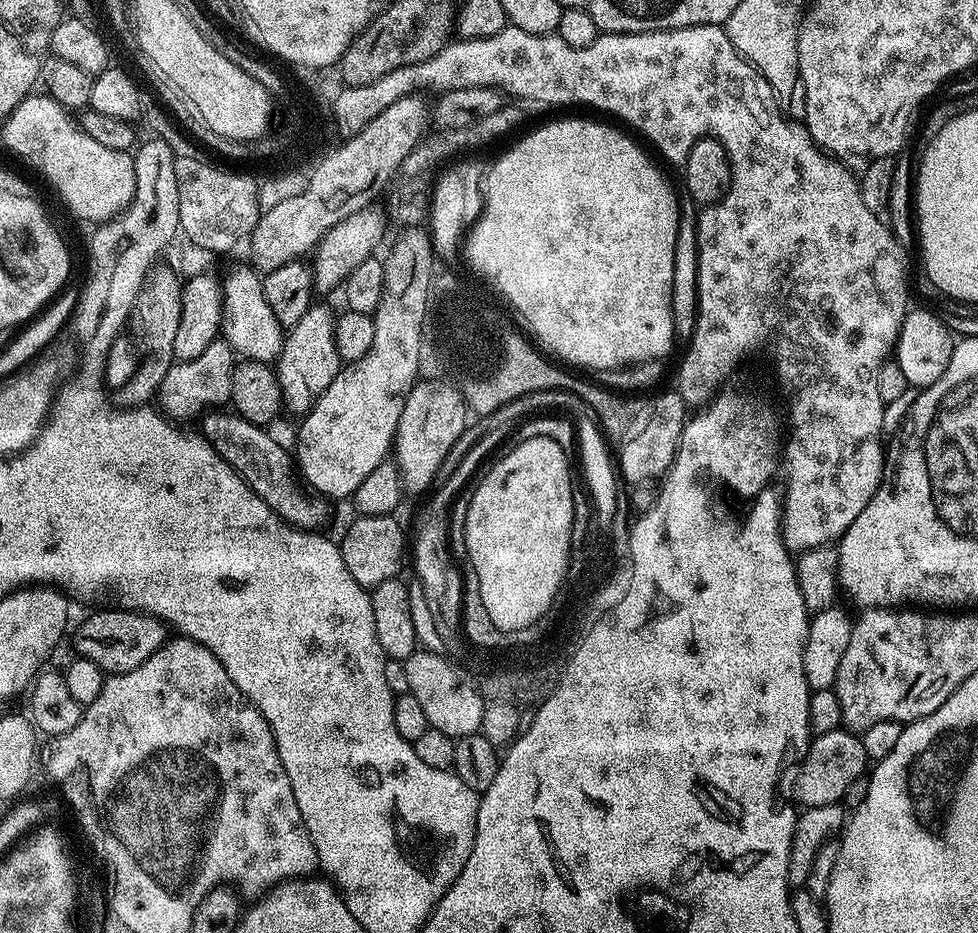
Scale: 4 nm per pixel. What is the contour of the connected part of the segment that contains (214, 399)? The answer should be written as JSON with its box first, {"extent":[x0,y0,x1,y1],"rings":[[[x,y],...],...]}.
{"extent":[158,338,233,422],"rings":[[[223,338],[210,342],[210,346],[206,346],[206,351],[198,354],[198,358],[173,362],[170,370],[166,370],[166,378],[162,378],[158,393],[159,411],[173,422],[184,422],[180,420],[203,417],[215,404],[227,405],[232,399],[230,378],[233,363],[233,350]]]}

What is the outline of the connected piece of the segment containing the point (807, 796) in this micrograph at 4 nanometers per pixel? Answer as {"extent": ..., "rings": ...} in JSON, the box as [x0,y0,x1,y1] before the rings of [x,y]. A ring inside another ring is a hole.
{"extent":[782,730,869,809],"rings":[[[847,730],[827,732],[816,736],[809,743],[808,753],[805,756],[799,757],[785,767],[782,773],[782,784],[783,787],[788,787],[787,799],[795,802],[801,809],[840,804],[846,790],[850,790],[850,782],[865,775],[869,764],[863,739],[859,735]]]}

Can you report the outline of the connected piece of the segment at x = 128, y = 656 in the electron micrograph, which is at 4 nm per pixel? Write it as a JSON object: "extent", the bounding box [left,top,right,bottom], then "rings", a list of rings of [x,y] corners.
{"extent":[71,610,166,674],"rings":[[[115,610],[116,612],[92,612],[71,633],[72,644],[76,647],[77,657],[94,662],[105,674],[129,672],[150,654],[157,652],[166,639],[166,625],[155,616],[146,616],[142,612]]]}

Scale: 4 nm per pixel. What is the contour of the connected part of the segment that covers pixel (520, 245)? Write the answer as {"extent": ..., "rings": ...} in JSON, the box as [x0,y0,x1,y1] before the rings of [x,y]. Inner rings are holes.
{"extent":[462,120,680,370],"rings":[[[556,120],[553,124],[544,124],[541,128],[533,130],[529,136],[524,136],[509,152],[504,152],[492,166],[487,169],[486,183],[483,185],[484,206],[483,212],[478,221],[472,225],[466,237],[466,243],[463,245],[462,252],[466,257],[466,264],[475,269],[480,268],[482,272],[488,272],[492,280],[496,280],[499,288],[504,288],[505,294],[512,294],[515,304],[520,304],[523,312],[528,312],[528,320],[536,324],[536,332],[544,336],[542,344],[552,344],[552,356],[557,361],[565,365],[577,364],[580,368],[600,368],[599,370],[615,370],[618,368],[627,368],[629,364],[641,364],[647,360],[663,361],[664,355],[672,348],[672,340],[677,339],[676,327],[672,321],[672,283],[674,282],[674,254],[676,253],[676,235],[680,229],[680,206],[678,203],[677,193],[672,193],[672,188],[668,185],[668,180],[652,165],[652,160],[631,140],[628,136],[623,136],[616,128],[611,128],[608,124],[599,124],[596,120]]]}

